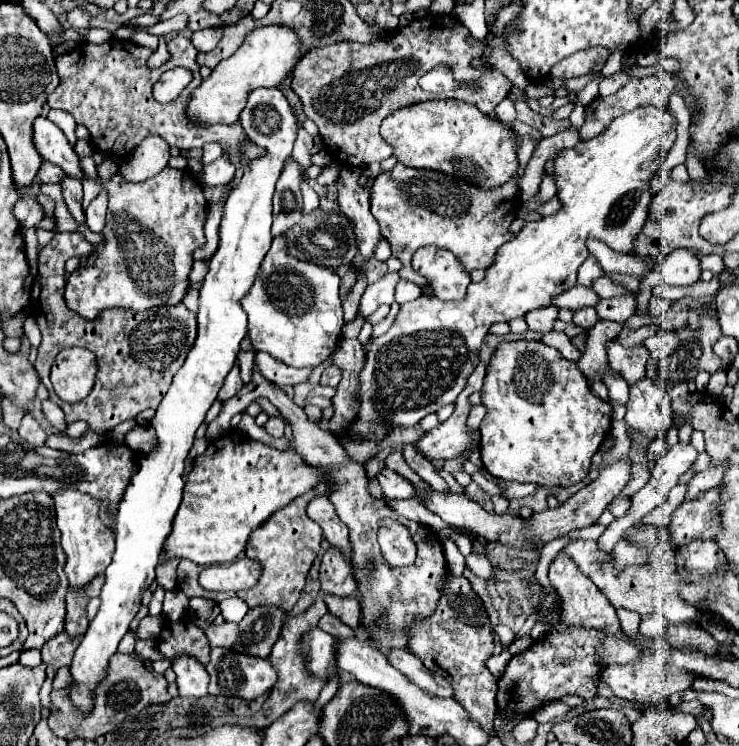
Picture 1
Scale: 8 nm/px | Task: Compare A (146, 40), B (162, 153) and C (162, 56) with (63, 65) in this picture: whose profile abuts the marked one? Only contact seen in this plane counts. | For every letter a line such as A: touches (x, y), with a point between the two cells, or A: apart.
A: touches (141, 45)
B: touches (144, 140)
C: touches (162, 64)

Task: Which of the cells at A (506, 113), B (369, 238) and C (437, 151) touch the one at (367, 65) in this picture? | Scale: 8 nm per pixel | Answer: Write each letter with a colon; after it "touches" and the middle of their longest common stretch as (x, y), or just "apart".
A: touches (498, 104)
B: touches (351, 167)
C: touches (423, 101)

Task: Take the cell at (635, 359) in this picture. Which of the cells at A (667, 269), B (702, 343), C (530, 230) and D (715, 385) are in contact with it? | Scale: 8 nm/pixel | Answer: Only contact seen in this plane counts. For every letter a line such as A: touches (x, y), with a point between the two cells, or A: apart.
A: apart
B: touches (647, 359)
C: apart
D: apart

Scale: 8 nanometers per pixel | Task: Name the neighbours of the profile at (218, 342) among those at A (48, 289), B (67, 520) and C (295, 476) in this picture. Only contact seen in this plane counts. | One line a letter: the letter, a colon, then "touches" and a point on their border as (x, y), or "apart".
A: touches (181, 365)
B: touches (113, 553)
C: touches (176, 512)

